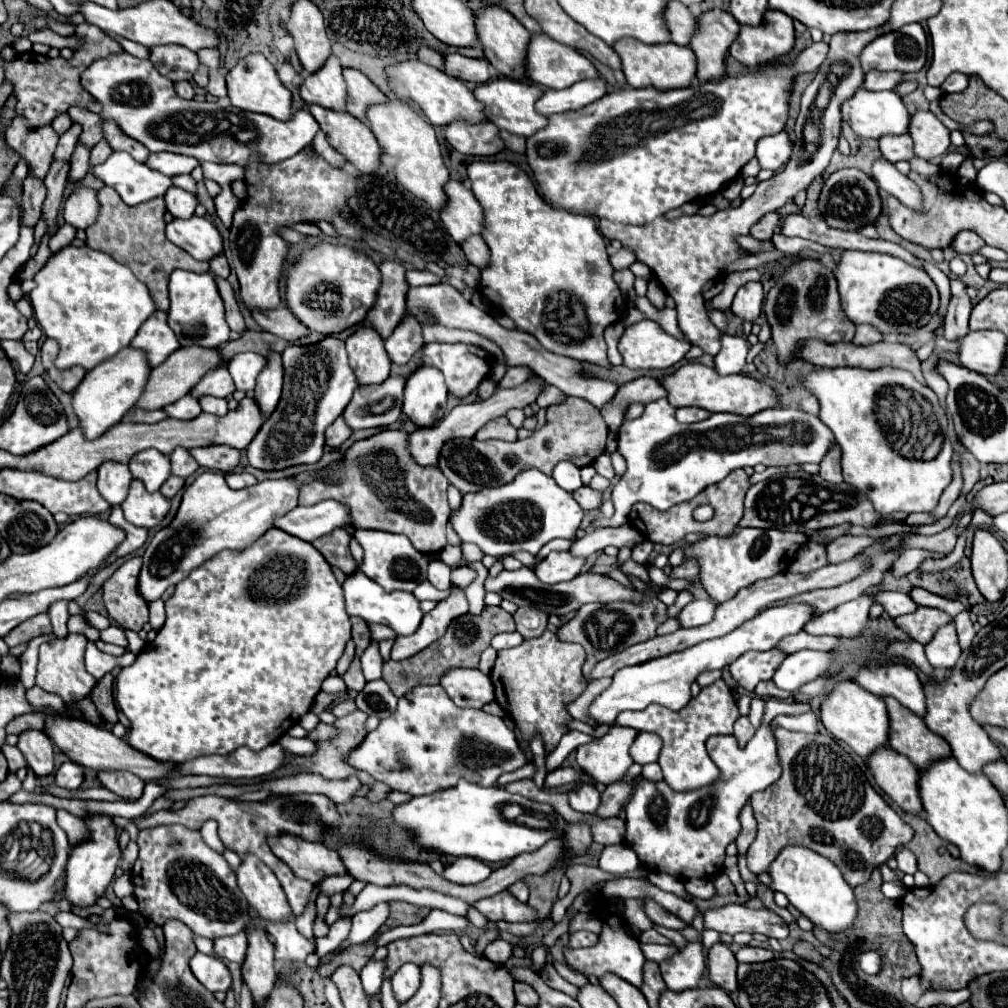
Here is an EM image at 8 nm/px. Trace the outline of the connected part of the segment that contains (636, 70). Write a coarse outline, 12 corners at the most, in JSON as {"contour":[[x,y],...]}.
{"contour":[[619,39],[613,49],[633,89],[681,89],[697,61],[675,43],[645,47]]}

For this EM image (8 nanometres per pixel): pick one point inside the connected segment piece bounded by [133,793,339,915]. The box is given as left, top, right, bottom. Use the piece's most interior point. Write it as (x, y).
(243, 827)

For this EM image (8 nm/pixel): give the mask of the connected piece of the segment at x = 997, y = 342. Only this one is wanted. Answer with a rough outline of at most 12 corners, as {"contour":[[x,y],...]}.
{"contour":[[1001,331],[957,339],[963,367],[995,375],[1005,357]]}

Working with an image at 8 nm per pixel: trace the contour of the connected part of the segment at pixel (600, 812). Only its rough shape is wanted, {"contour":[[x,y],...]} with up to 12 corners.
{"contour":[[617,781],[601,793],[593,815],[617,817],[631,795],[631,783]]}

